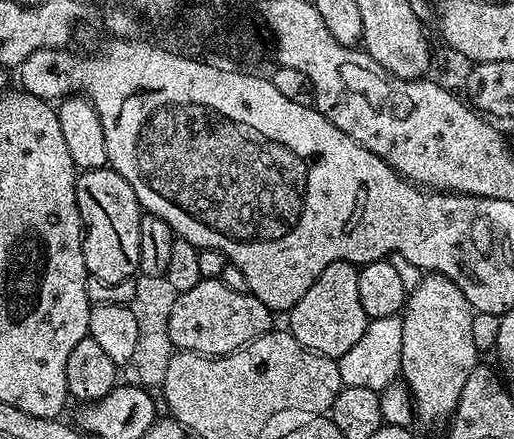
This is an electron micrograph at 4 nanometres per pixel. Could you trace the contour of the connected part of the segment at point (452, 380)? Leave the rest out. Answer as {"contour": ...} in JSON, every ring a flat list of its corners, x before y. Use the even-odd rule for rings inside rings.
{"contour":[[428,273,423,276,418,289,410,292,402,312,402,361,400,375,402,383,408,388,412,398,415,418,424,423,440,423,451,420,456,413,458,397,462,397,462,388,470,377,470,369,478,362,476,356,476,327,472,324,474,312,466,293,454,285,445,275]]}

